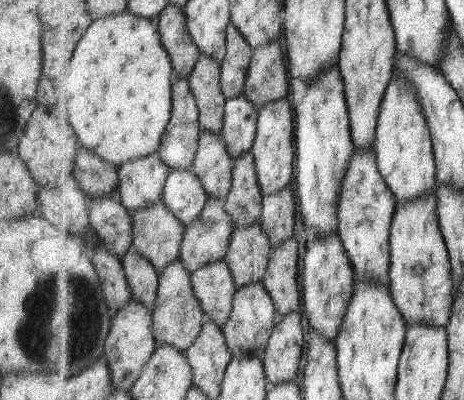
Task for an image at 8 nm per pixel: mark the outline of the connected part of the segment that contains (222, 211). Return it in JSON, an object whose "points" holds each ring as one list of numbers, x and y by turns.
{"points":[[209,197,208,204,205,205,200,218,185,229,184,241,180,248,180,258,184,262,185,268,193,274,208,264,223,261,227,256,234,232,234,222,225,208,225,202]]}

